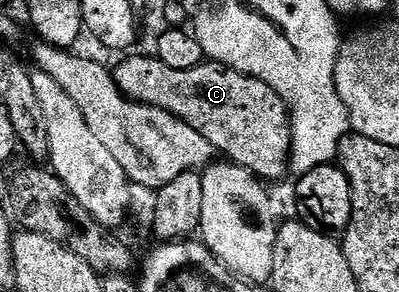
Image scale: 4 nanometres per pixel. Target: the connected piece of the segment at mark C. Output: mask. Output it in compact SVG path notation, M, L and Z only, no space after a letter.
M128 56L114 68L116 85L129 100L165 108L174 118L194 126L221 157L241 164L261 181L280 180L290 172L292 118L288 107L266 82L221 64L203 62L190 70L174 70L150 56Z

